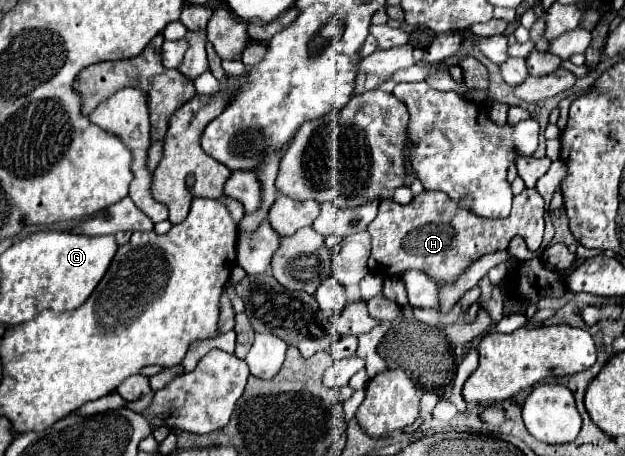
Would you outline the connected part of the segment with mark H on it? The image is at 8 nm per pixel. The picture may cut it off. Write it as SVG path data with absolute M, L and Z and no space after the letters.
M524 189L520 195L514 195L512 213L506 219L480 219L480 215L452 205L442 191L422 191L408 205L382 199L376 219L368 225L368 233L372 235L372 253L368 259L370 273L400 277L408 269L418 269L444 287L456 283L476 259L488 253L506 251L516 235L526 241L530 251L536 251L544 235L544 199L536 189Z

